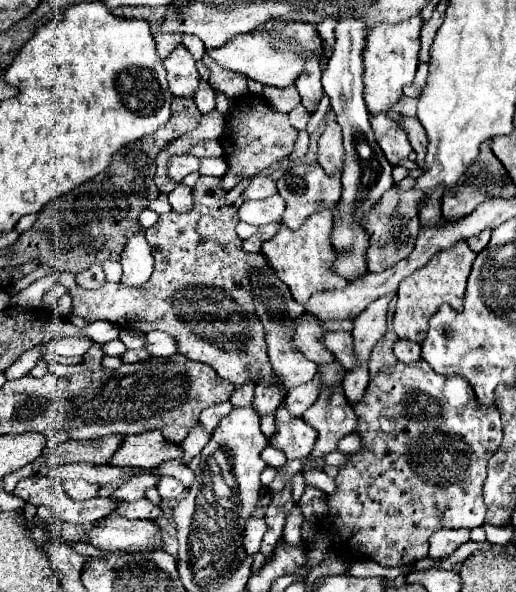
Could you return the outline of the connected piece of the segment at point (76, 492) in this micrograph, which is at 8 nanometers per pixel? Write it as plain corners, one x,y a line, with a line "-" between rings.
66,480
64,490
72,500
88,500
98,496
98,486
86,480

